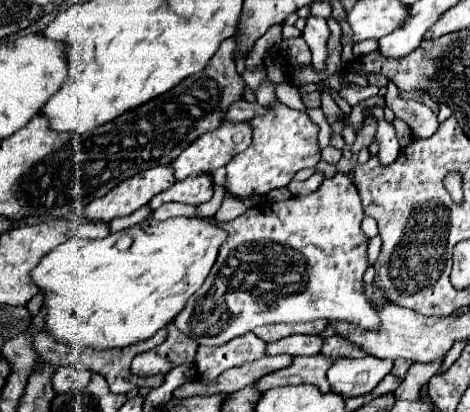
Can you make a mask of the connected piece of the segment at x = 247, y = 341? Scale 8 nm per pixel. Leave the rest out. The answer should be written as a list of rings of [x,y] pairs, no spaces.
[[[253,332],[237,336],[223,346],[199,346],[195,368],[201,380],[215,380],[221,372],[265,356],[265,342]]]

